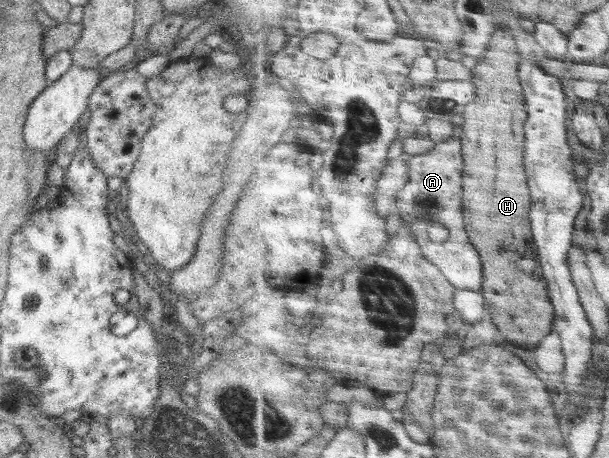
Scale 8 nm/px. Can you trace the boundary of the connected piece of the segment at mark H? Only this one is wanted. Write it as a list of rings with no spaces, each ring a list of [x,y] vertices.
[[[497,28],[484,57],[485,59],[477,59],[477,67],[472,69],[472,73],[475,73],[472,81],[479,87],[478,96],[474,102],[466,105],[462,125],[462,129],[465,129],[465,137],[463,137],[465,141],[462,141],[466,161],[463,201],[465,219],[472,242],[476,244],[484,259],[485,299],[489,305],[491,317],[498,326],[499,338],[507,339],[514,345],[517,343],[515,345],[517,347],[535,351],[540,343],[553,333],[556,308],[552,303],[548,279],[539,259],[540,251],[536,244],[536,237],[533,237],[532,209],[534,205],[525,159],[525,147],[527,147],[525,123],[530,117],[524,85],[520,78],[520,64],[523,57],[511,28]]]

